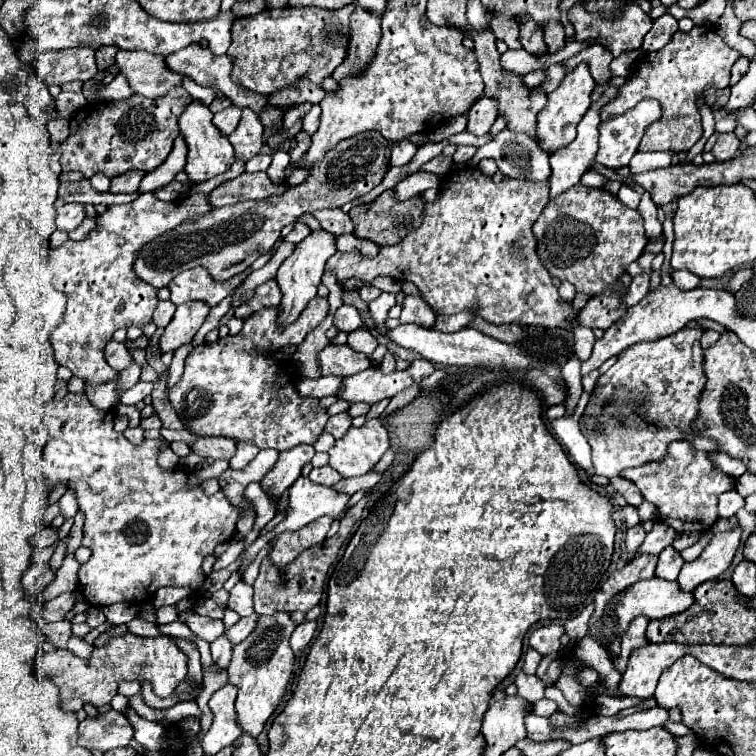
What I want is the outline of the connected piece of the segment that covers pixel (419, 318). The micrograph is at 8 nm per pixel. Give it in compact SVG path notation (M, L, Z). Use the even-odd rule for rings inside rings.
M405 294L405 300L401 304L401 322L417 322L425 328L433 326L435 320L435 312L425 304L425 300L421 296L413 296L413 294Z

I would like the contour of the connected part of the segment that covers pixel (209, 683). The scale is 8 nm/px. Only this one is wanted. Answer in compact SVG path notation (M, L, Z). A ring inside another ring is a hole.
M213 664L211 668L203 668L203 682L201 682L201 694L197 698L197 704L199 708L203 710L203 720L201 720L201 732L207 732L209 726L211 726L211 710L207 706L209 698L213 692L217 692L223 684L227 684L229 676L227 676L227 670Z

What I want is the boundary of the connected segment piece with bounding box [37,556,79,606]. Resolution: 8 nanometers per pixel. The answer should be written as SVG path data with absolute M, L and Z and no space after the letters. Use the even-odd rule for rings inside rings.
M67 556L63 560L63 566L57 570L53 584L37 598L37 606L43 606L45 602L57 598L61 592L77 590L77 570L79 570L79 562L73 556Z

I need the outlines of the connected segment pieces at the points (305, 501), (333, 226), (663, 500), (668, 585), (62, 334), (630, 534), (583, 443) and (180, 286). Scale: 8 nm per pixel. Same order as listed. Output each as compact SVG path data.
M299 476L293 484L291 484L291 488L289 488L289 506L287 506L287 516L273 528L273 530L269 531L267 534L263 536L259 536L245 551L243 556L242 565L250 564L259 551L277 534L281 534L281 532L285 532L285 530L299 530L299 528L303 528L305 524L309 524L309 522L313 522L313 520L317 520L317 518L321 518L321 516L333 516L333 518L337 518L343 510L345 510L345 506L347 506L347 502L349 502L349 496L345 496L345 494L339 494L339 492L333 492L333 488L321 488L321 486L317 486L317 484L313 484L313 482L309 482L305 476Z
M339 208L315 210L311 216L317 218L321 228L331 234L351 234L353 232L353 222L349 222L349 216Z
M673 442L669 456L657 464L643 464L627 468L623 478L629 478L643 494L643 498L657 506L661 522L671 526L677 534L701 534L711 528L717 516L717 498L735 488L735 478L721 472L709 458L709 452L695 450L689 442Z
M649 578L649 580L641 580L641 582L635 582L631 586L627 586L621 594L609 598L601 618L615 618L615 636L613 638L607 638L607 636L601 636L601 618L589 628L589 634L593 640L597 640L603 648L609 648L609 652L613 654L613 658L621 652L621 634L629 628L631 620L635 620L637 616L645 616L649 620L657 618L667 618L667 616L673 616L673 614L679 614L679 612L685 612L685 608L689 608L689 604L693 604L693 596L689 592L681 592L679 584L677 582L667 582L667 580L661 580L661 578Z
M141 194L135 202L111 206L105 214L101 214L97 228L89 234L89 238L81 242L67 240L63 246L51 250L51 284L55 290L67 296L61 324L51 332L49 338L57 364L69 368L73 376L89 380L89 384L101 384L101 380L117 376L117 372L105 362L105 344L111 340L117 328L141 328L149 324L159 302L155 296L157 288L145 284L133 272L137 252L149 240L161 236L161 232L169 232L183 220L203 216L203 212L209 210L211 206L205 194L193 194L175 202L163 202L155 198L155 194Z
M637 524L635 528L629 528L629 530L627 530L627 540L625 540L625 544L627 544L629 554L635 554L635 552L639 550L639 546L643 544L643 538L645 538L645 530L643 530L641 524Z
M583 392L579 398L576 413L573 416L563 416L562 418L550 420L550 426L556 438L567 448L571 454L573 462L587 472L587 476L593 476L593 464L591 464L591 448L587 444L587 438L579 430L579 418L585 410L585 404L589 400L589 394Z
M193 268L193 270L181 272L167 286L171 290L171 298L169 300L175 306L179 306L183 302L191 302L191 300L201 300L201 302L205 302L209 306L217 306L235 288L241 286L241 282L247 278L249 272L251 270L247 268L245 272L235 274L233 278L225 280L225 282L213 280L205 268Z

